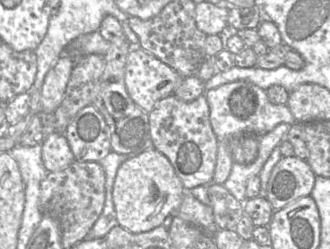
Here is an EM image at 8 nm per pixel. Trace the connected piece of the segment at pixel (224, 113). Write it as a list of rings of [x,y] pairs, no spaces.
[[[240,80],[221,85],[205,92],[210,110],[210,123],[218,141],[217,159],[213,183],[223,184],[227,180],[234,164],[230,152],[230,140],[236,136],[256,135],[258,137],[270,132],[278,124],[296,123],[289,107],[272,104],[268,100],[267,92],[257,85]]]

